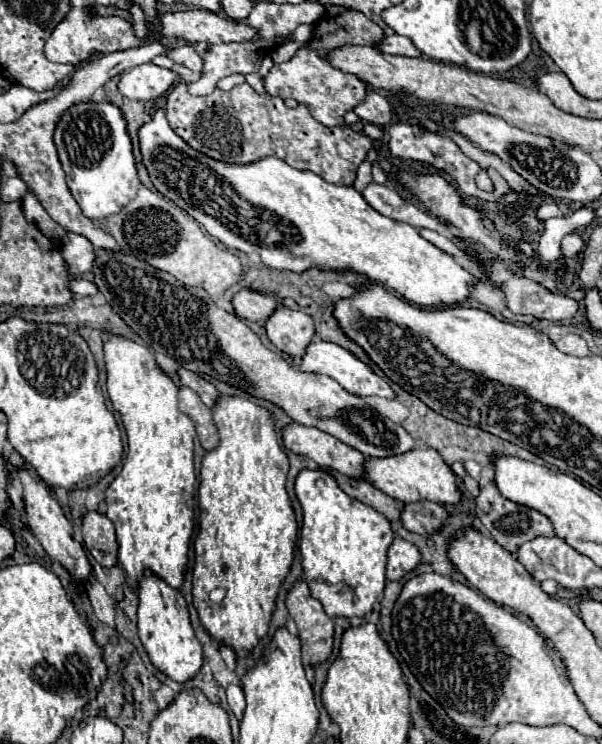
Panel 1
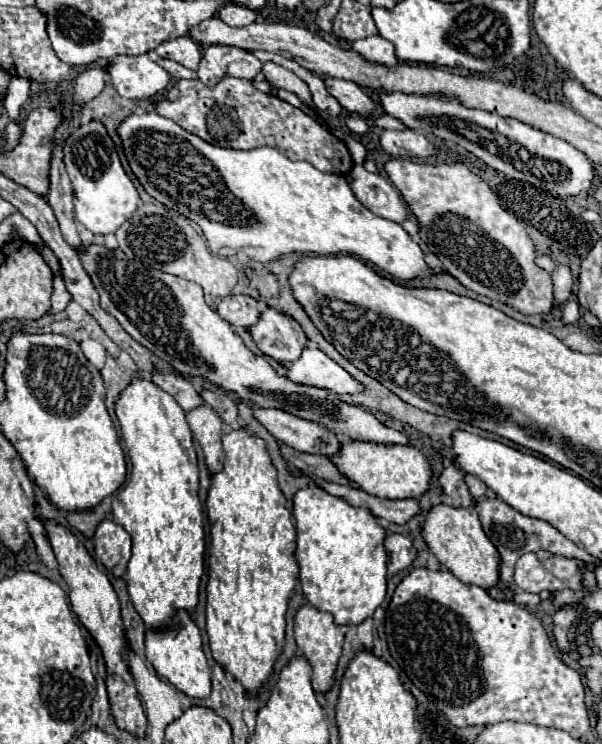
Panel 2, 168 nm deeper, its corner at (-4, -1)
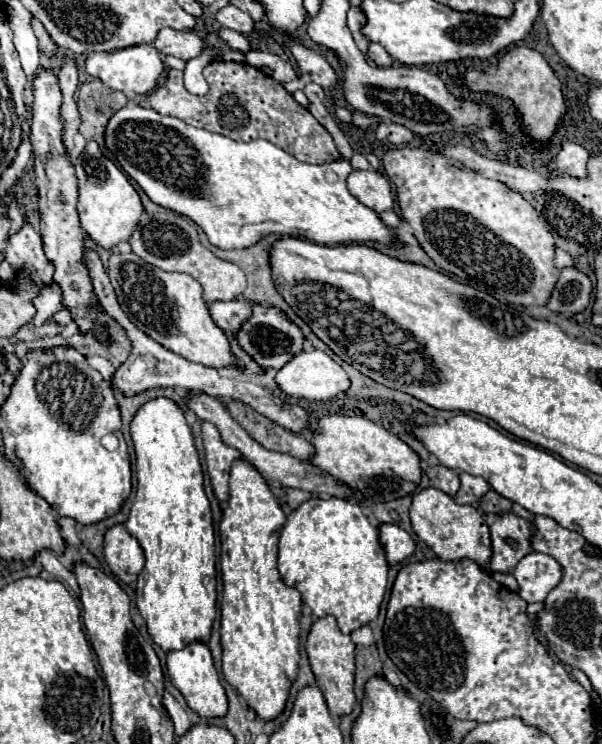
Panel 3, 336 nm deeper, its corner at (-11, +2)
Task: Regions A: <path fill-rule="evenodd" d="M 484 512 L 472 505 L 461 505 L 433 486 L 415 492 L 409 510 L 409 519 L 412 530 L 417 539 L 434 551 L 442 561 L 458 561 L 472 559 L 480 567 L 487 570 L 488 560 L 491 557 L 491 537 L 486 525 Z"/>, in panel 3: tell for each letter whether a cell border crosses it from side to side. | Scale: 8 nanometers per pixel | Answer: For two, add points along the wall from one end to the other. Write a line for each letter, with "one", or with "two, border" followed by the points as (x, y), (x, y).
A: one

